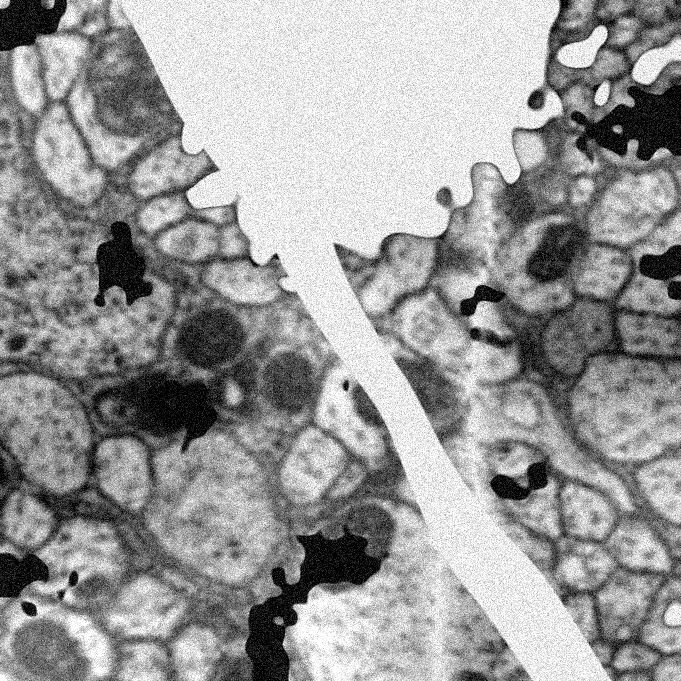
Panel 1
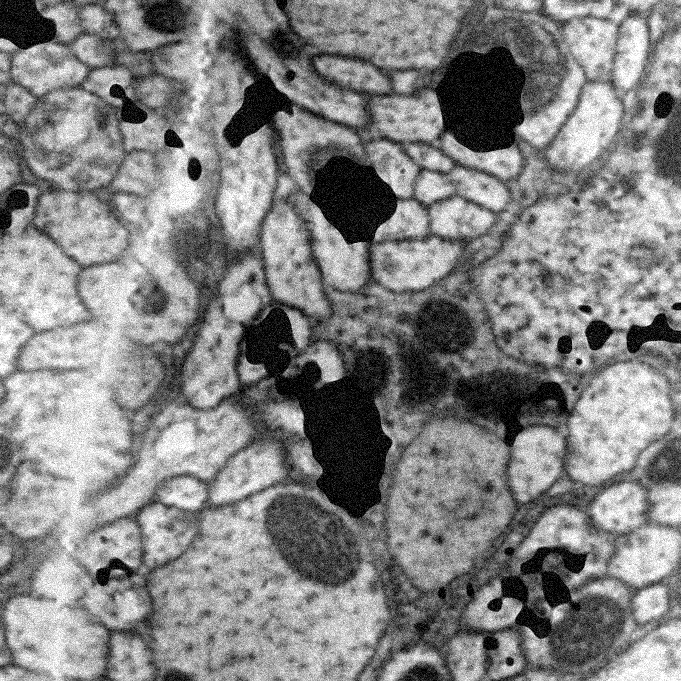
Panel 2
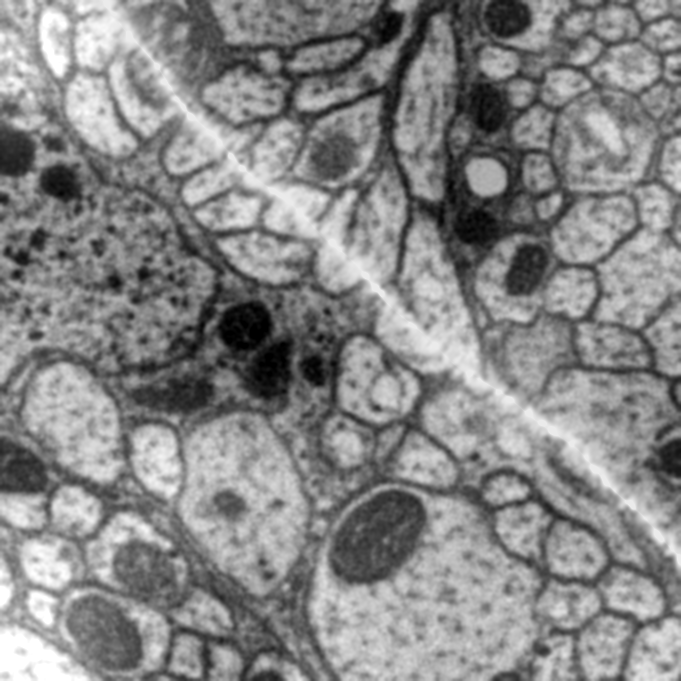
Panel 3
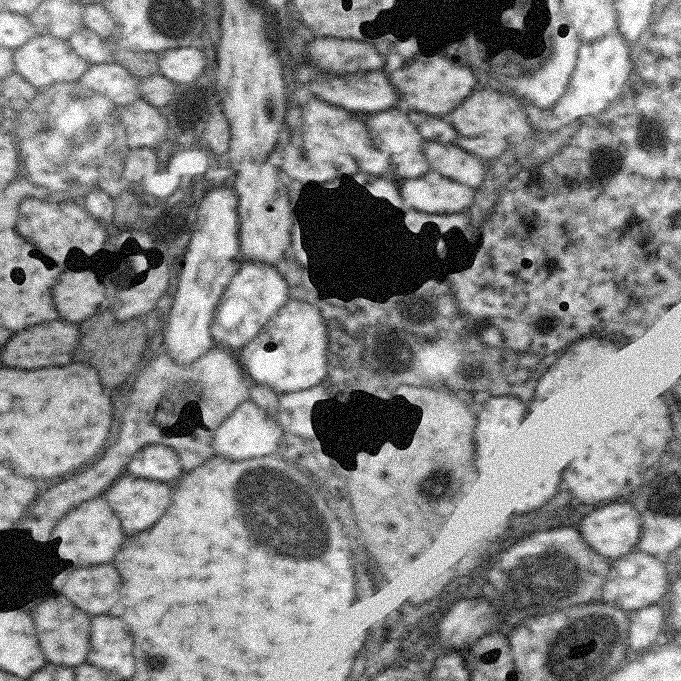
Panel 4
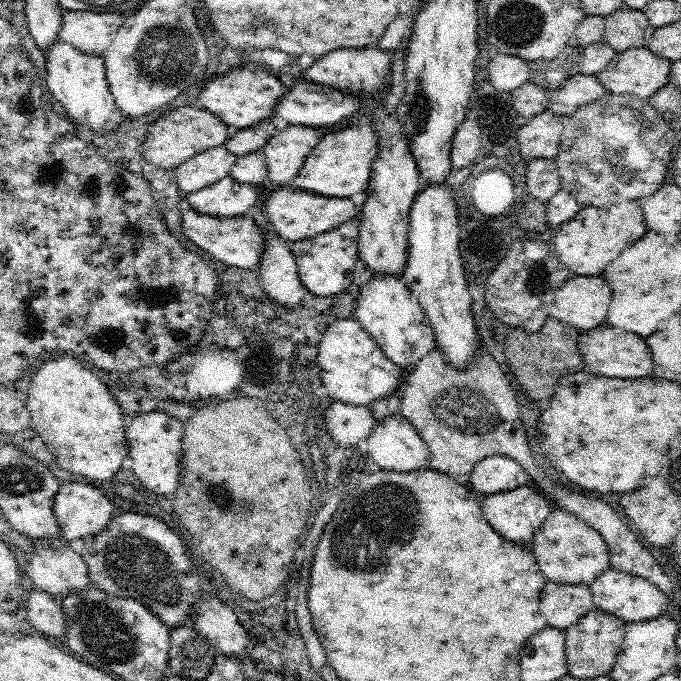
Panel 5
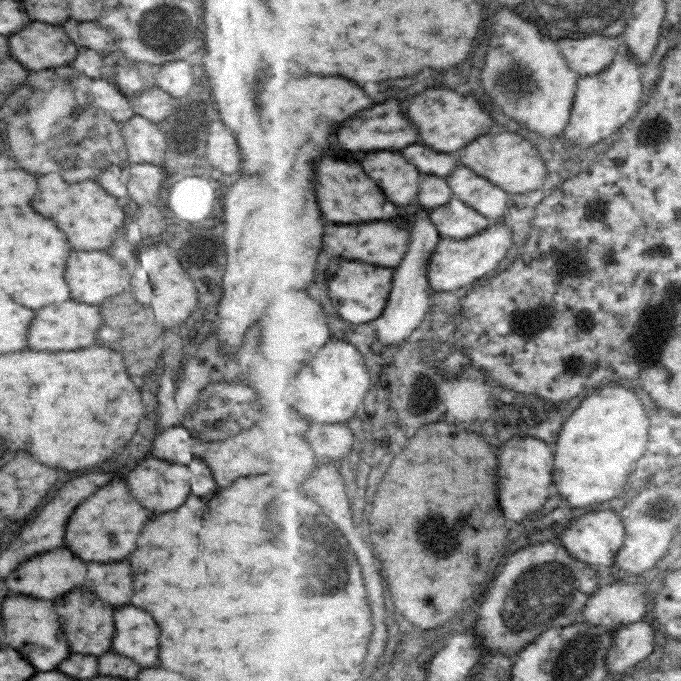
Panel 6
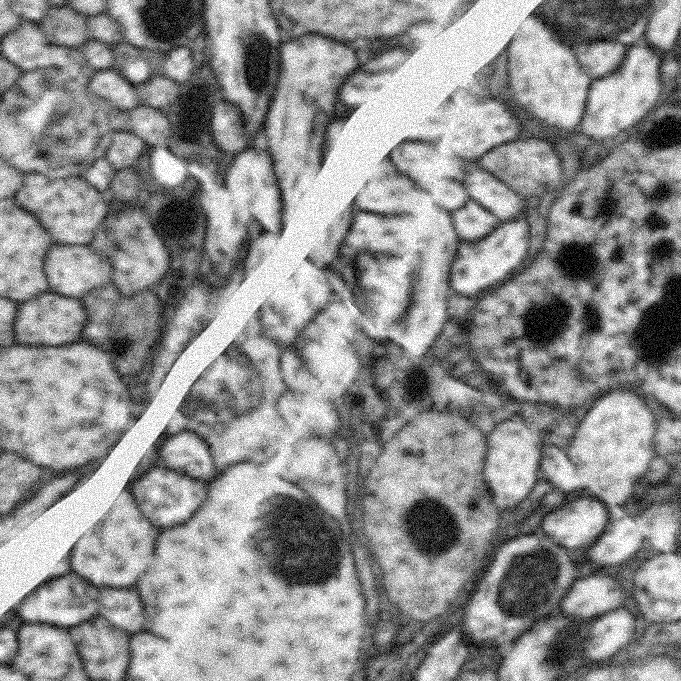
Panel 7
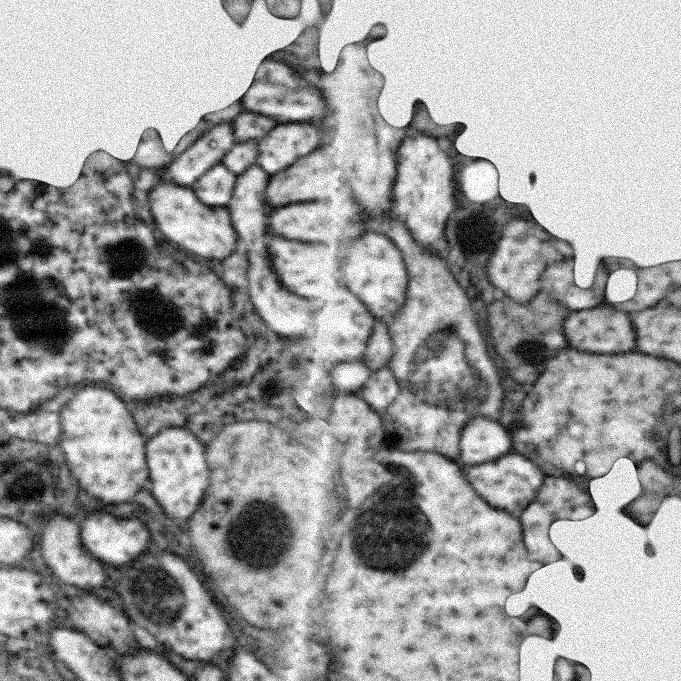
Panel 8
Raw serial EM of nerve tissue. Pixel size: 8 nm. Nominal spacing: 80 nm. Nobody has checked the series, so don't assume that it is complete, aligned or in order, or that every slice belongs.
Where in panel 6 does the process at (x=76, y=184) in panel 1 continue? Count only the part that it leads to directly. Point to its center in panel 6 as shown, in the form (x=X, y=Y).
(x=602, y=102)

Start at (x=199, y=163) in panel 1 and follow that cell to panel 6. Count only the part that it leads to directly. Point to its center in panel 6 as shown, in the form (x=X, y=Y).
(x=512, y=165)

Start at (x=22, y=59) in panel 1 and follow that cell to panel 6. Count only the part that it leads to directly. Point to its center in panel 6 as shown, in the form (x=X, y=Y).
(x=640, y=34)

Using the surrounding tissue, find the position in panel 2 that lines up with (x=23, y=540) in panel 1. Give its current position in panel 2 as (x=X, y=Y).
(x=626, y=522)

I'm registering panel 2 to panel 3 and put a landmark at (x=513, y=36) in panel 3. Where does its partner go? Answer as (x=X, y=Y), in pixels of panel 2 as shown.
(x=161, y=34)

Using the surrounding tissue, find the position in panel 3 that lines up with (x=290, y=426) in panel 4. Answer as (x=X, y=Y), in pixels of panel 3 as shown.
(x=370, y=450)

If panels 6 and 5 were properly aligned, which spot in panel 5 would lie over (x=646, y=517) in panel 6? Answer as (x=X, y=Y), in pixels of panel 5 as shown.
(x=37, y=491)

